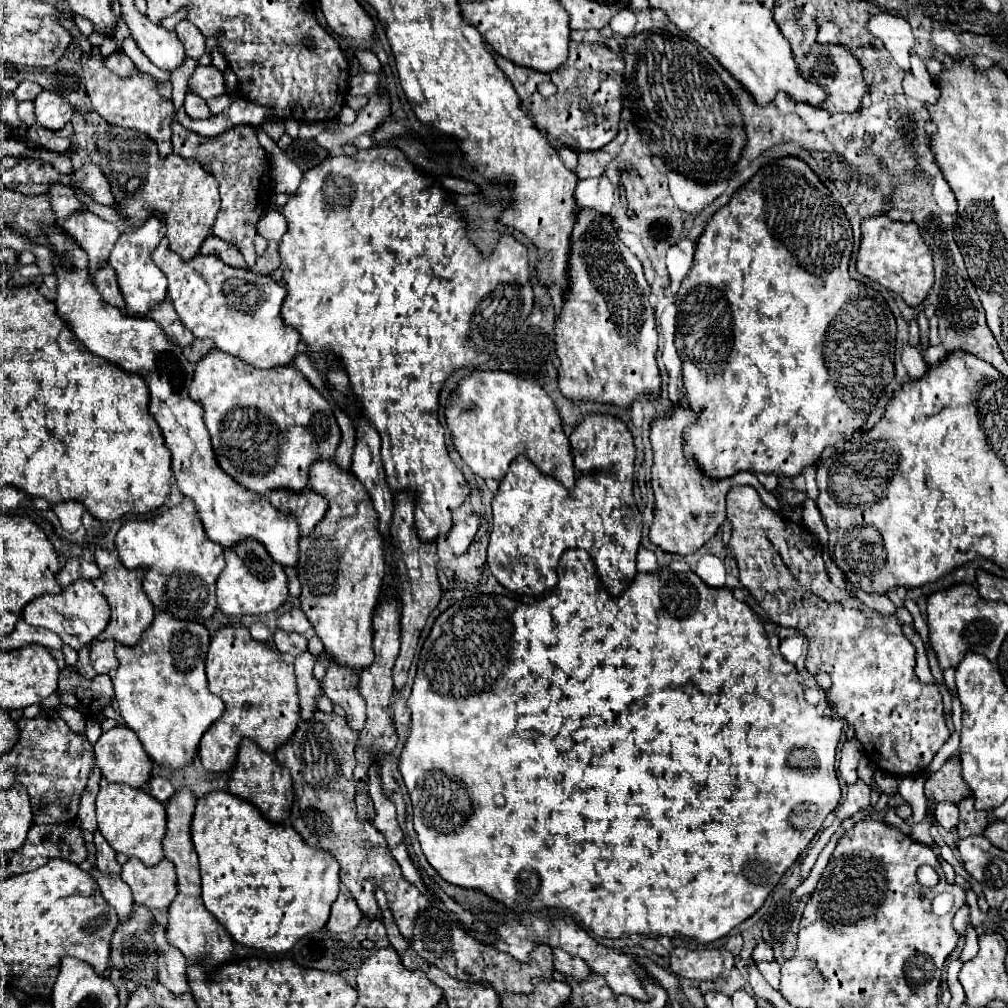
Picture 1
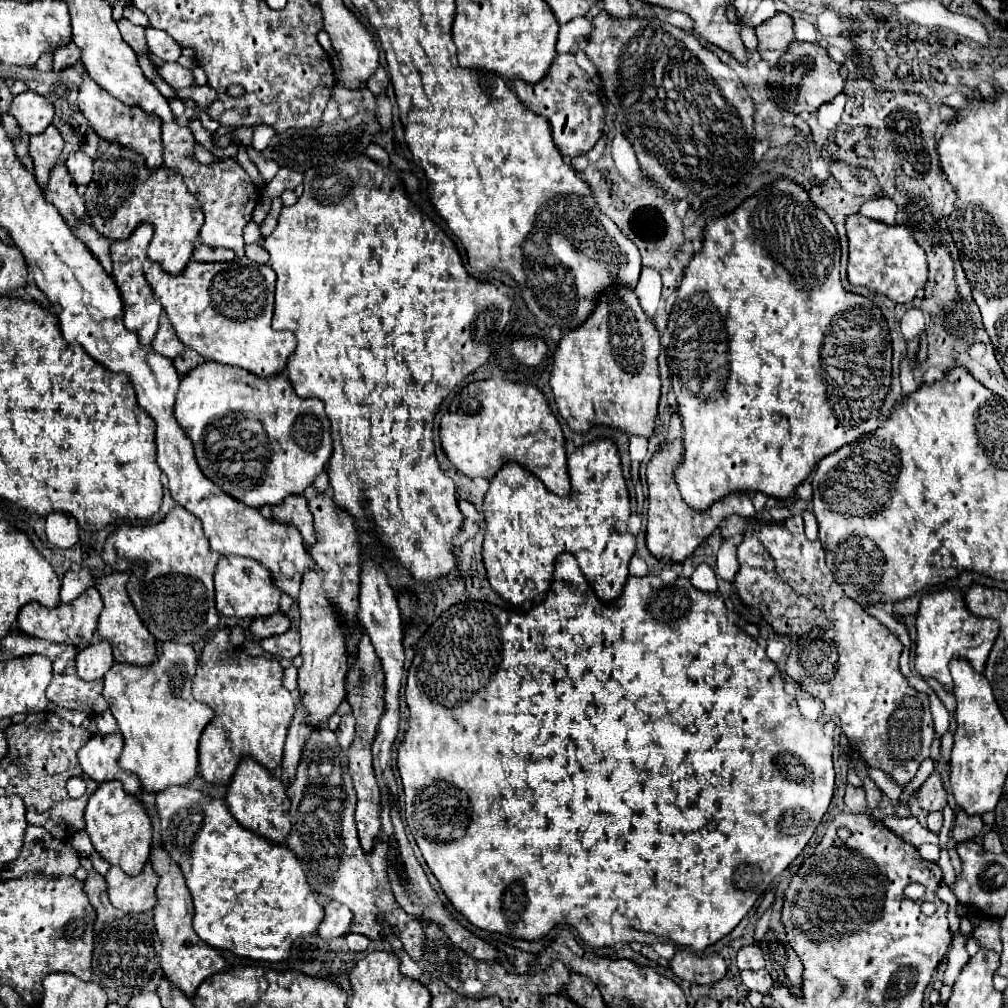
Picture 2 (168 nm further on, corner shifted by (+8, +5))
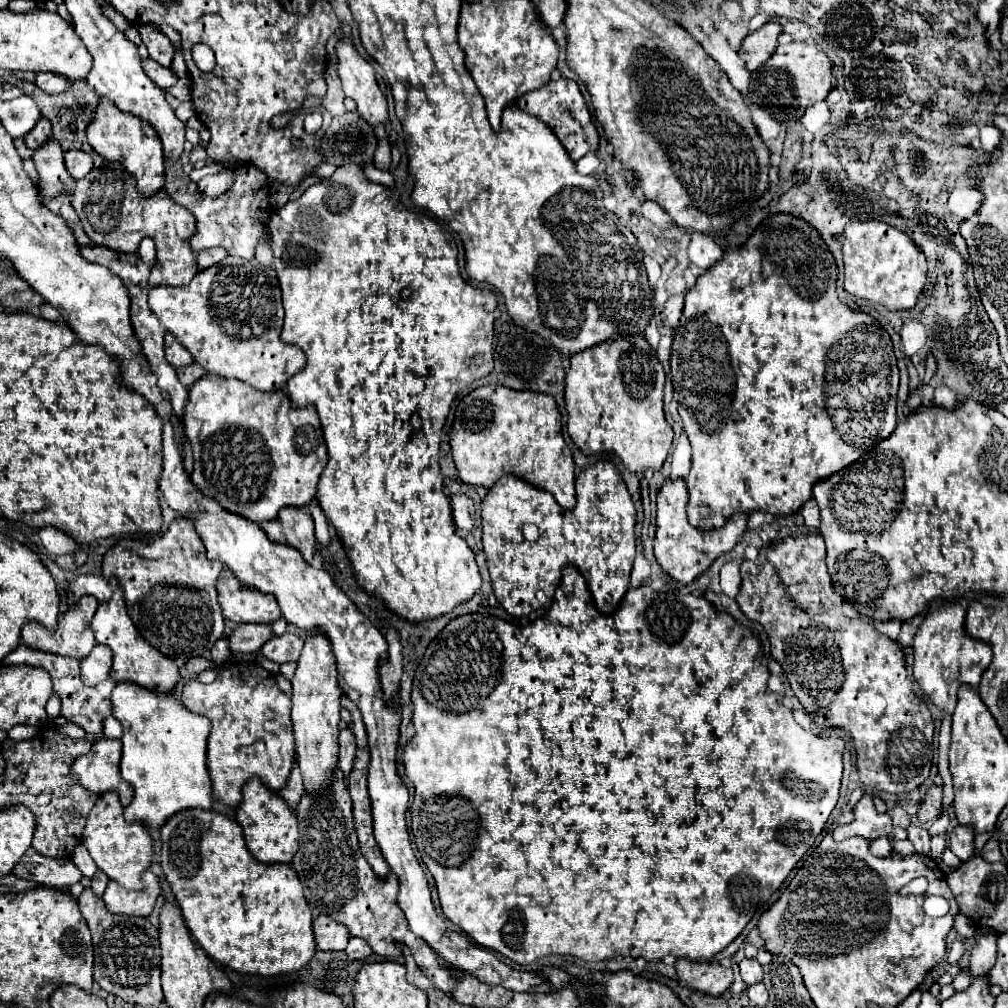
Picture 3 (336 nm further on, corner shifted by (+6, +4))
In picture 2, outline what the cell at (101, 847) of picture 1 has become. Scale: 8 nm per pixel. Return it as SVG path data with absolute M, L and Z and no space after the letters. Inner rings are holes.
M96 870L88 872L88 878L84 880L84 892L88 896L88 900L92 902L94 910L96 910L96 922L94 922L94 956L92 956L92 972L98 978L102 988L110 988L116 990L120 994L140 994L140 992L154 992L160 978L162 978L162 970L160 970L160 938L156 938L156 928L152 922L150 914L136 914L136 918L132 918L130 914L124 914L120 910L116 910L110 900L108 900L108 892L106 892L106 880L104 876L100 876Z

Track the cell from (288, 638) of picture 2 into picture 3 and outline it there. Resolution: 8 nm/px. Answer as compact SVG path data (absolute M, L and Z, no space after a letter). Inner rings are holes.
M284 633L280 637L272 637L264 647L262 647L262 655L270 661L276 663L288 663L288 661L298 661L300 651L302 651L302 639L292 635L292 633Z

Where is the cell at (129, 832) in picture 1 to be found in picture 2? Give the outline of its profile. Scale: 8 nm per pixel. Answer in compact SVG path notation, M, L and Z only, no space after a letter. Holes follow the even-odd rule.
M104 782L88 800L86 812L86 834L90 836L94 850L112 866L120 866L128 876L138 876L150 856L152 844L152 824L144 806L128 796L120 782Z

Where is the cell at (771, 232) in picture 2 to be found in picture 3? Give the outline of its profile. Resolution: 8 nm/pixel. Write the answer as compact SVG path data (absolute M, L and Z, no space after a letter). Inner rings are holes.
M774 213L768 219L760 221L750 239L742 247L726 247L724 257L716 261L708 271L704 271L696 285L686 293L686 303L682 309L680 323L674 331L670 369L672 369L672 385L674 399L678 401L678 411L684 423L684 431L692 445L692 469L686 479L688 483L688 521L702 529L722 527L728 517L736 511L752 513L762 509L774 515L788 515L802 507L804 501L812 497L812 487L816 481L830 477L838 469L850 465L866 451L878 445L878 441L886 439L896 429L896 391L898 391L898 367L892 349L890 335L884 327L868 313L850 309L844 301L838 299L836 293L838 269L834 255L830 253L820 233L802 217L790 213ZM832 361L832 365L830 365ZM832 367L832 369L830 369ZM830 407L836 407L836 419L830 413Z

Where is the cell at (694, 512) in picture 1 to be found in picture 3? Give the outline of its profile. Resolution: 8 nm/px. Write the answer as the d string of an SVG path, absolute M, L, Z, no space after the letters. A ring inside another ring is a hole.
M666 479L658 491L658 499L656 499L656 537L654 537L654 555L656 561L660 563L660 567L674 577L680 583L690 583L692 579L696 579L702 571L706 571L710 567L710 563L730 551L738 539L742 537L746 523L748 523L748 515L744 513L734 513L726 527L728 531L722 529L712 529L712 531L696 531L696 527L692 527L686 519L686 505L689 500L687 485L684 479Z

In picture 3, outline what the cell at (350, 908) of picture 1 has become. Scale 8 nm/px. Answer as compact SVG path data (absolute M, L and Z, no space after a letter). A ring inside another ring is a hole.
M318 915L314 919L314 939L318 949L324 951L342 951L346 949L348 943L348 927L342 923L336 923L334 919L330 919L330 915Z

